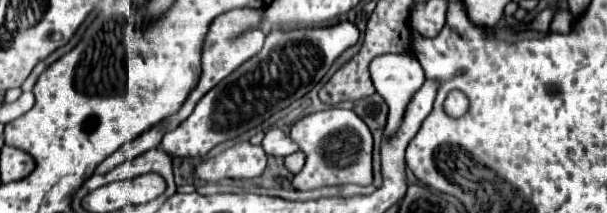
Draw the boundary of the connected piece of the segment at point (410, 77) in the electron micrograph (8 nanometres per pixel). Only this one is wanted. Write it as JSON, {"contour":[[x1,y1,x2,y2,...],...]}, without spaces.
{"contour":[[414,53,406,55,380,55,370,63,370,75,376,91,390,107,388,125,384,135,394,135,404,115,406,103,422,87,424,71]]}

